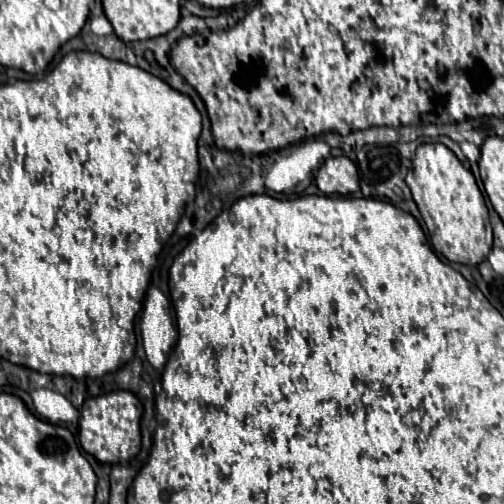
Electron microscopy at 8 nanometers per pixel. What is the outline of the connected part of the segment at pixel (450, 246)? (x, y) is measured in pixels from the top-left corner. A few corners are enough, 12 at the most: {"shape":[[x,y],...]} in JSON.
{"shape":[[443,143],[405,183],[431,245],[479,265],[493,230],[477,181]]}

